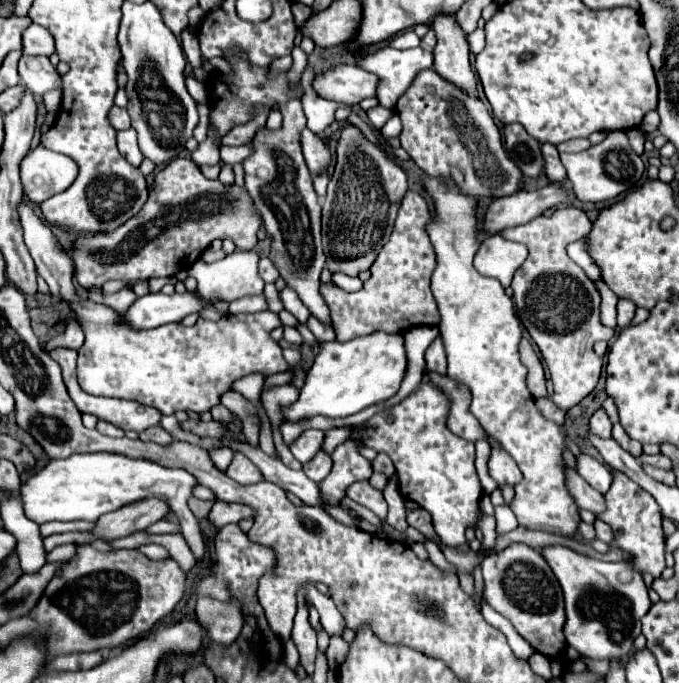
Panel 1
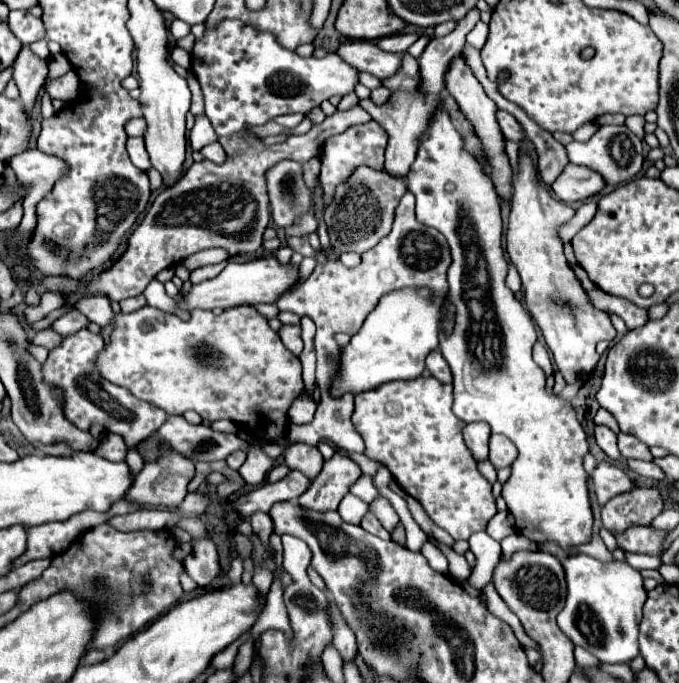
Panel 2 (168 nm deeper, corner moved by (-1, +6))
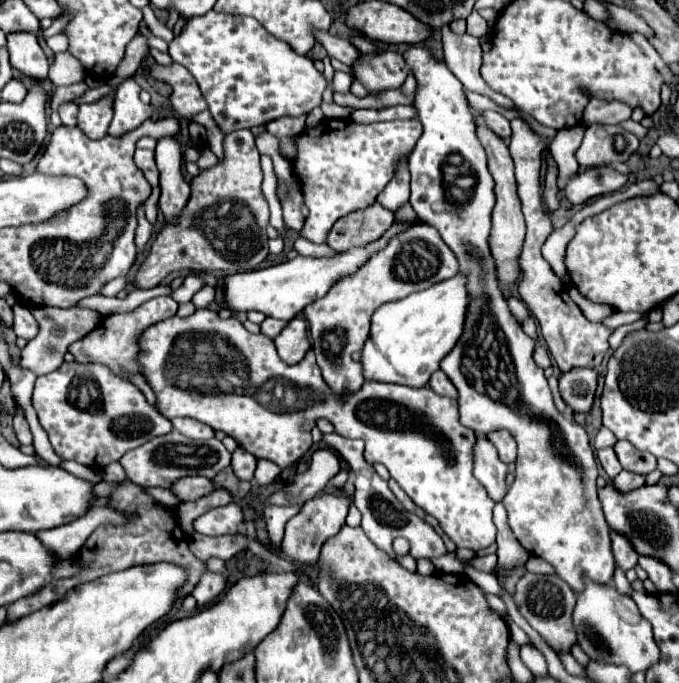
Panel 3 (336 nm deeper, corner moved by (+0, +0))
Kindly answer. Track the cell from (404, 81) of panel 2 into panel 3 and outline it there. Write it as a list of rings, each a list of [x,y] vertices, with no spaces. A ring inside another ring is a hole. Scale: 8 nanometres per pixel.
[[[378,50],[378,54],[362,54],[352,64],[354,80],[362,82],[368,92],[400,88],[408,76],[408,66],[402,54],[392,50]]]

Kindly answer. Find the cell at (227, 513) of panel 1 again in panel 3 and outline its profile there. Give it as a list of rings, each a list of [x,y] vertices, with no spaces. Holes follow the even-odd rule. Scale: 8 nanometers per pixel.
[[[318,448],[308,462],[308,470],[298,474],[296,480],[290,486],[286,486],[286,490],[294,494],[302,504],[314,498],[314,494],[318,494],[320,490],[324,490],[328,480],[336,476],[338,470],[340,470],[338,456],[330,448]]]

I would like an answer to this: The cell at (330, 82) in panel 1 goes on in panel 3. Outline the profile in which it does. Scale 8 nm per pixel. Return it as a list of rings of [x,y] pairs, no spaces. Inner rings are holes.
[[[214,10],[204,16],[194,16],[188,20],[184,30],[168,44],[168,54],[174,62],[186,66],[196,78],[204,98],[208,100],[208,108],[224,134],[240,128],[264,126],[282,116],[308,114],[316,106],[320,106],[322,92],[326,88],[324,76],[314,68],[308,56],[296,54],[290,46],[286,46],[286,42],[274,38],[270,32],[262,30],[262,26],[254,22],[254,18],[246,16],[230,16]]]

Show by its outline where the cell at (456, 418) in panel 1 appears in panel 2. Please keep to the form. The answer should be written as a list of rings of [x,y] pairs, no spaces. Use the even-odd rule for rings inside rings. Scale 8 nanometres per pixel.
[[[469,422],[463,428],[463,438],[467,448],[473,452],[475,460],[485,460],[487,458],[487,442],[489,442],[491,430],[487,428],[485,422]]]

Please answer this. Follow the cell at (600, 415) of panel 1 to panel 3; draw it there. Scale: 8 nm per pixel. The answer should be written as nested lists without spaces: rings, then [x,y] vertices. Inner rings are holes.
[[[602,448],[602,450],[598,450],[598,460],[600,460],[602,468],[606,470],[606,474],[608,474],[610,478],[614,478],[616,474],[620,474],[622,466],[620,466],[620,462],[618,462],[618,458],[616,458],[616,454],[614,454],[612,448]]]

